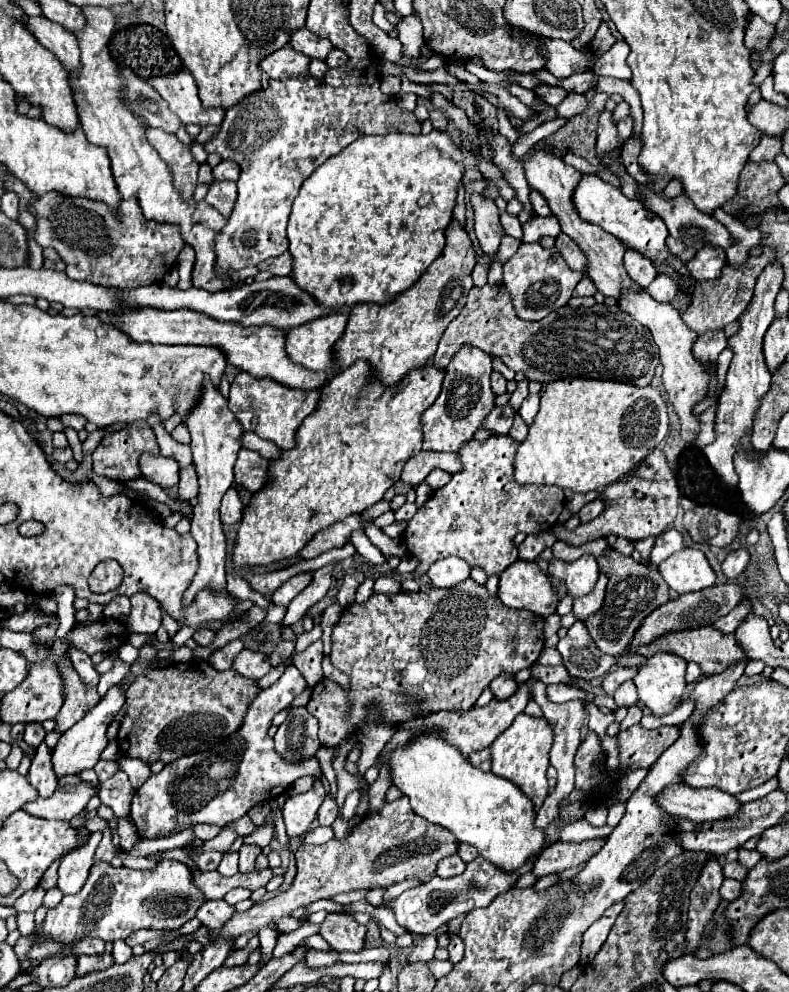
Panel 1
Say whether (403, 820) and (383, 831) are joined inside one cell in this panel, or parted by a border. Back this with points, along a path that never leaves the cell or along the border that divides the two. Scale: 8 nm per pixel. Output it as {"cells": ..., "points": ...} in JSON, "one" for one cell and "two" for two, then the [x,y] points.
{"cells":"one","points":[[390,820]]}

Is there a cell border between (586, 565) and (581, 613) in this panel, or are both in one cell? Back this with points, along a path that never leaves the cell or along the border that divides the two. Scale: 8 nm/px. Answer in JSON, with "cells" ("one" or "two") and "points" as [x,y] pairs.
{"cells":"two","points":[[573,598],[585,596],[586,593],[591,592],[591,590],[595,587],[595,582],[598,580],[600,572]]}

